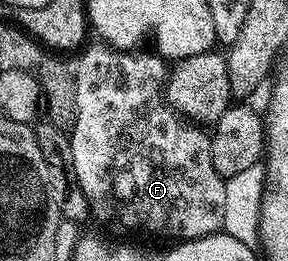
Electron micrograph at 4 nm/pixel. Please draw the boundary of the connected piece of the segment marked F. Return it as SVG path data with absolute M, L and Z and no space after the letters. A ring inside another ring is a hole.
M104 43L89 44L79 54L76 65L74 61L74 112L76 122L70 130L70 153L72 149L72 169L76 172L75 184L84 198L88 201L88 208L93 218L97 217L104 225L117 225L120 229L149 229L156 237L169 237L172 243L193 241L211 233L218 233L224 227L224 212L226 211L225 178L214 171L212 159L212 139L203 128L192 123L185 123L169 106L162 96L162 86L166 81L165 58L155 52L140 53L141 51L125 51L114 49Z

